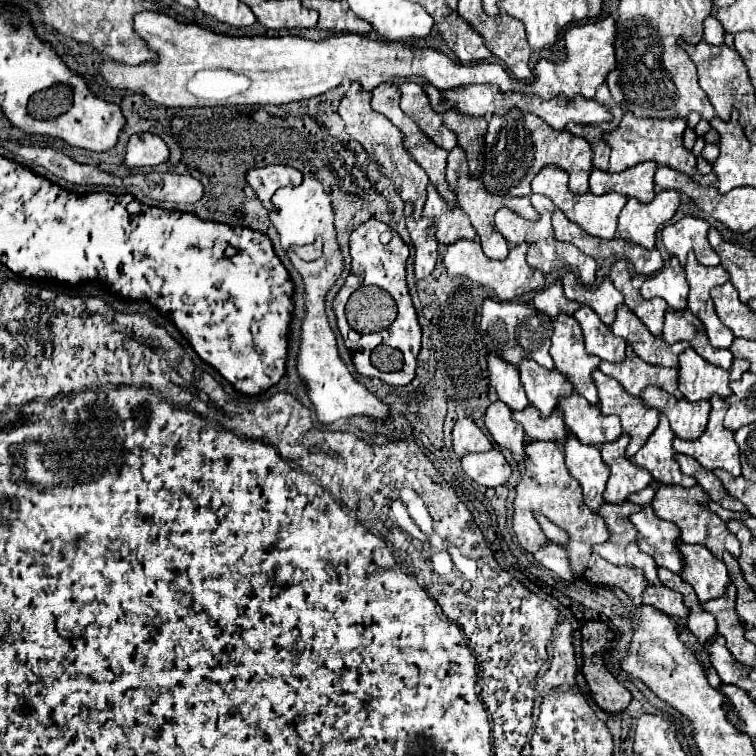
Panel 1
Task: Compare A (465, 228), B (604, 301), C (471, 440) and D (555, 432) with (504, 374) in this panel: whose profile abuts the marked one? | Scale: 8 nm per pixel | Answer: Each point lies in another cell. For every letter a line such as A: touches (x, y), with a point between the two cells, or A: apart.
A: apart
B: apart
C: apart
D: touches (521, 410)

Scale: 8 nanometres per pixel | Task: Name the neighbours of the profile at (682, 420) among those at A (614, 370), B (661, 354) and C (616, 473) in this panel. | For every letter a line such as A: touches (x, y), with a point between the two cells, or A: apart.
A: touches (663, 390)
B: apart
C: apart

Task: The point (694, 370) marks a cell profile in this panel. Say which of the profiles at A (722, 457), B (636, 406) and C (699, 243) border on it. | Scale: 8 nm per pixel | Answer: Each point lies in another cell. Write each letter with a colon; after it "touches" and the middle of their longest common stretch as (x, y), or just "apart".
A: touches (718, 395)
B: apart
C: apart

